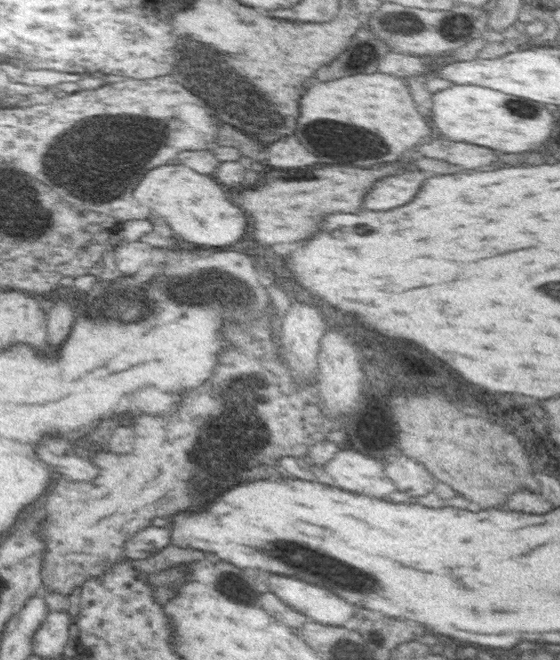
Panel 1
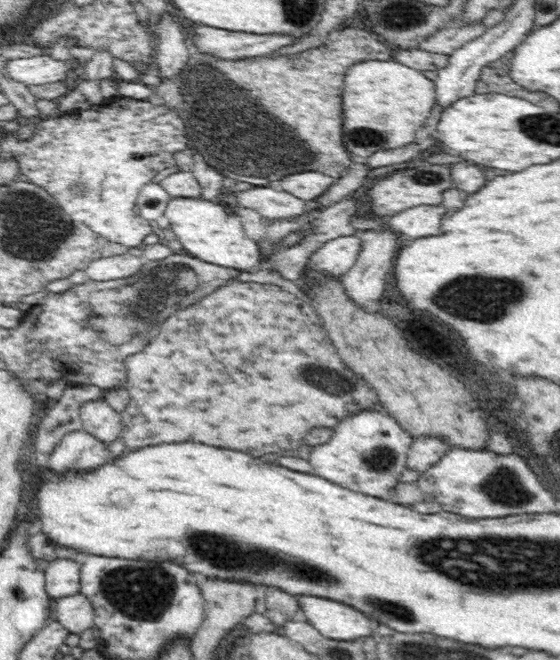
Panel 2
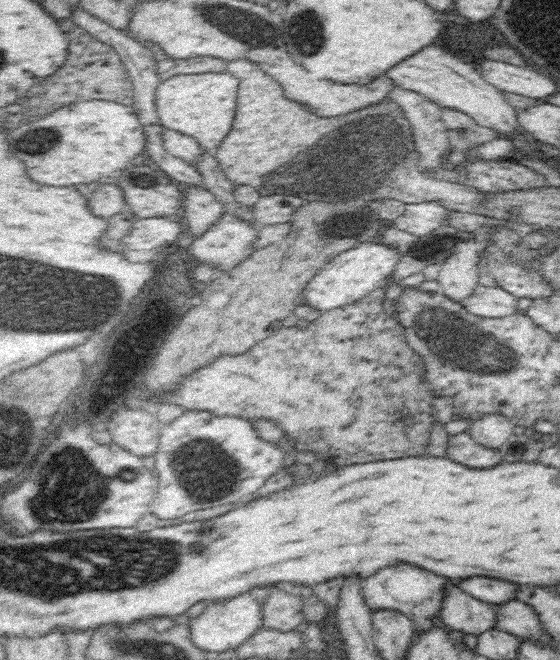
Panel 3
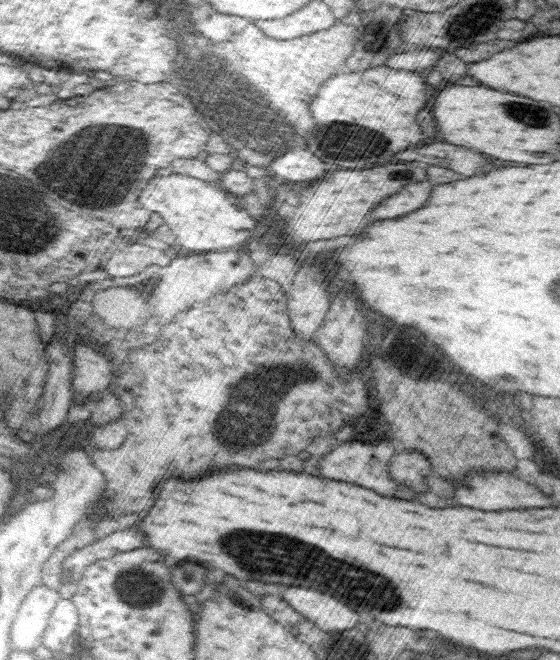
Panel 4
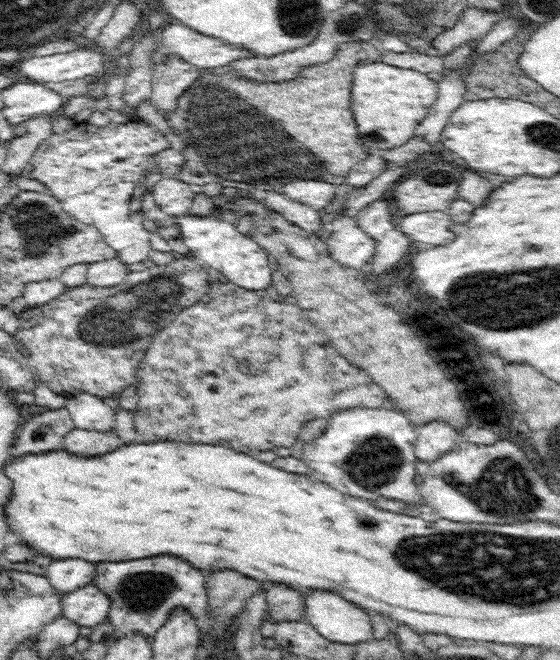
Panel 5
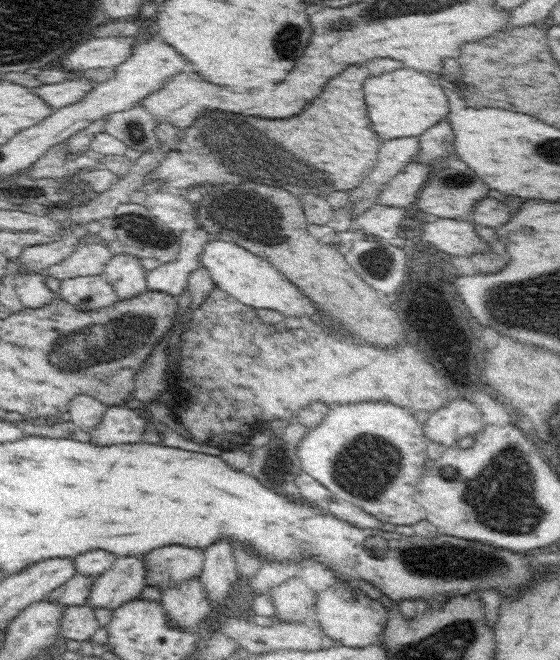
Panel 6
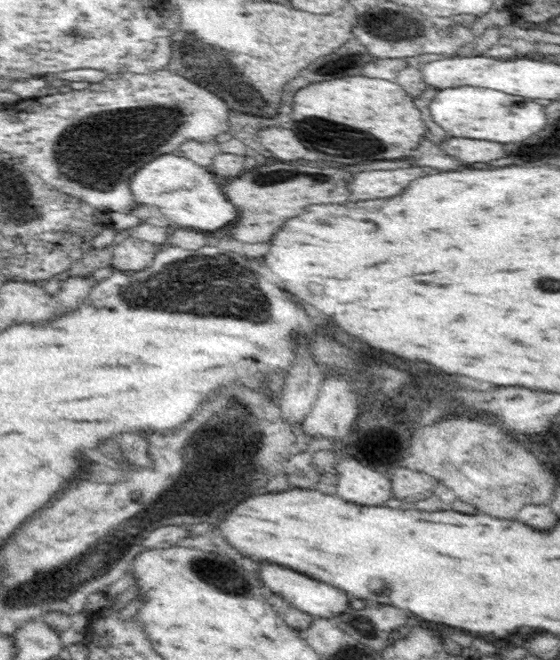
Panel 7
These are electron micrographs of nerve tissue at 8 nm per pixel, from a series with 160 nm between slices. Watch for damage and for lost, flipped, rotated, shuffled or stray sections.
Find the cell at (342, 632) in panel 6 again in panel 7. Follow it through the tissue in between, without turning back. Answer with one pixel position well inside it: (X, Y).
(317, 598)

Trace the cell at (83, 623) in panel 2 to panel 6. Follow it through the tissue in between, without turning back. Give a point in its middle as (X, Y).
(125, 581)

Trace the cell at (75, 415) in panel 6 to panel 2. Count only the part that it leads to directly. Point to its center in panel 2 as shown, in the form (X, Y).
(98, 418)

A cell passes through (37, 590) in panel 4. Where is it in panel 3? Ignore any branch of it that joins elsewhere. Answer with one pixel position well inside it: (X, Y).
(494, 591)

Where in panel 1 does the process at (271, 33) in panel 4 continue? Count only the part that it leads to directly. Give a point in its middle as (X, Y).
(322, 3)

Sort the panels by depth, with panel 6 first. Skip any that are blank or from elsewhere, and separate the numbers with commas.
6, 3, 5, 2, 4, 1, 7

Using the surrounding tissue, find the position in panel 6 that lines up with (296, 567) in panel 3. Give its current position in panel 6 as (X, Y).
(276, 558)

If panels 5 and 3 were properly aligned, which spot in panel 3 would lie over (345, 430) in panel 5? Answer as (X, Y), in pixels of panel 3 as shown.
(233, 436)

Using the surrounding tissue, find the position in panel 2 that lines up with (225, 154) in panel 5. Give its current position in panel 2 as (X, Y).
(225, 154)

